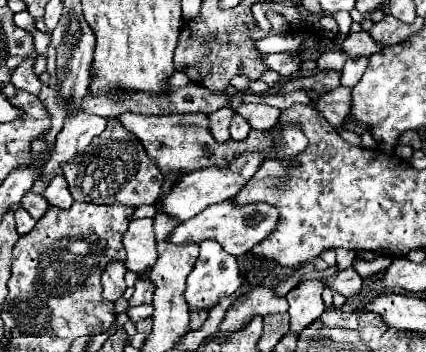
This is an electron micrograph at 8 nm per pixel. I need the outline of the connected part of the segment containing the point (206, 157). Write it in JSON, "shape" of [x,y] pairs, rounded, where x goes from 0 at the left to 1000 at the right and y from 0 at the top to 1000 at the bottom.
{"shape":[[[291,321],[277,332],[300,372],[310,372],[329,406],[338,412],[352,452],[366,452],[366,474],[380,497],[404,491],[446,491],[479,474],[526,474],[540,469],[554,440],[573,429],[648,429],[648,401],[638,395],[638,366],[601,372],[592,366],[573,401],[507,401],[493,372],[493,338],[474,321],[441,321],[441,327],[310,327]]]}

